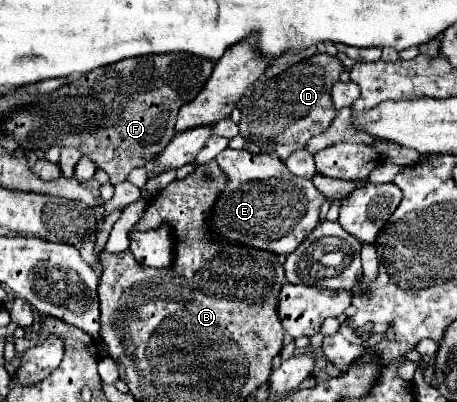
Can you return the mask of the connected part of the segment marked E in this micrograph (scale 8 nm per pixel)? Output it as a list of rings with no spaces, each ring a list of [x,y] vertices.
[[[225,149],[223,153],[219,153],[219,157],[215,157],[215,161],[229,177],[223,195],[219,197],[213,209],[213,231],[217,233],[219,239],[251,245],[257,249],[271,249],[273,253],[293,253],[299,247],[299,243],[315,229],[319,221],[319,209],[325,197],[321,195],[321,191],[317,191],[317,187],[309,179],[295,177],[275,153],[253,155],[245,149],[241,151]]]

